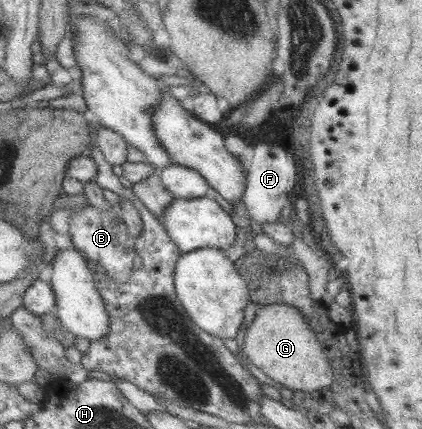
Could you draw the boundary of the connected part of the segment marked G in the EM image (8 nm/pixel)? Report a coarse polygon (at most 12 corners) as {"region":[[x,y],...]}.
{"region":[[261,305],[242,352],[292,391],[325,390],[333,367],[295,307]]}

